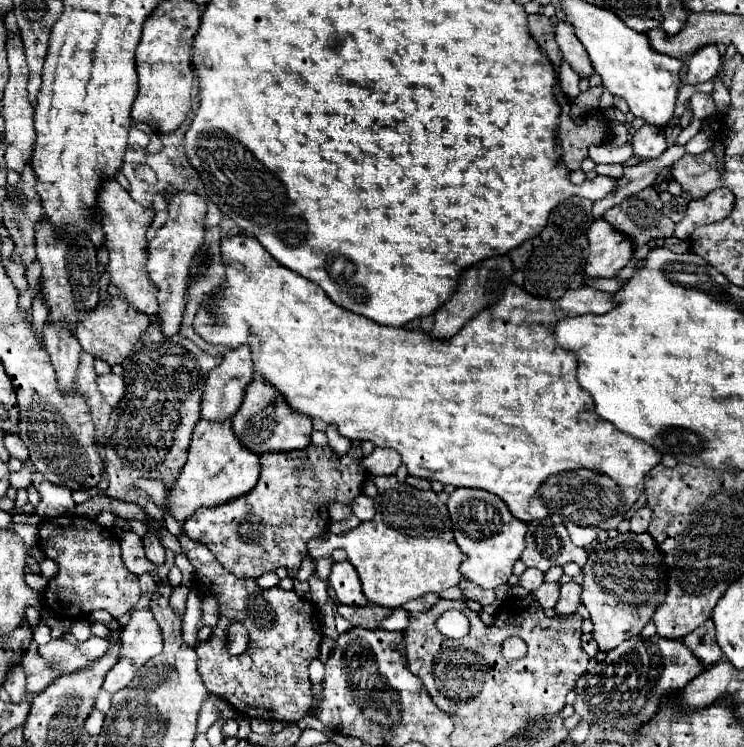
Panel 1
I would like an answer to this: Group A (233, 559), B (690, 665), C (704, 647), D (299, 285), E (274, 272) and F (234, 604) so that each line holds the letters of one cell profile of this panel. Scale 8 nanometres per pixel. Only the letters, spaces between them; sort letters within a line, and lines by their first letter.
A
B
C
D E
F

